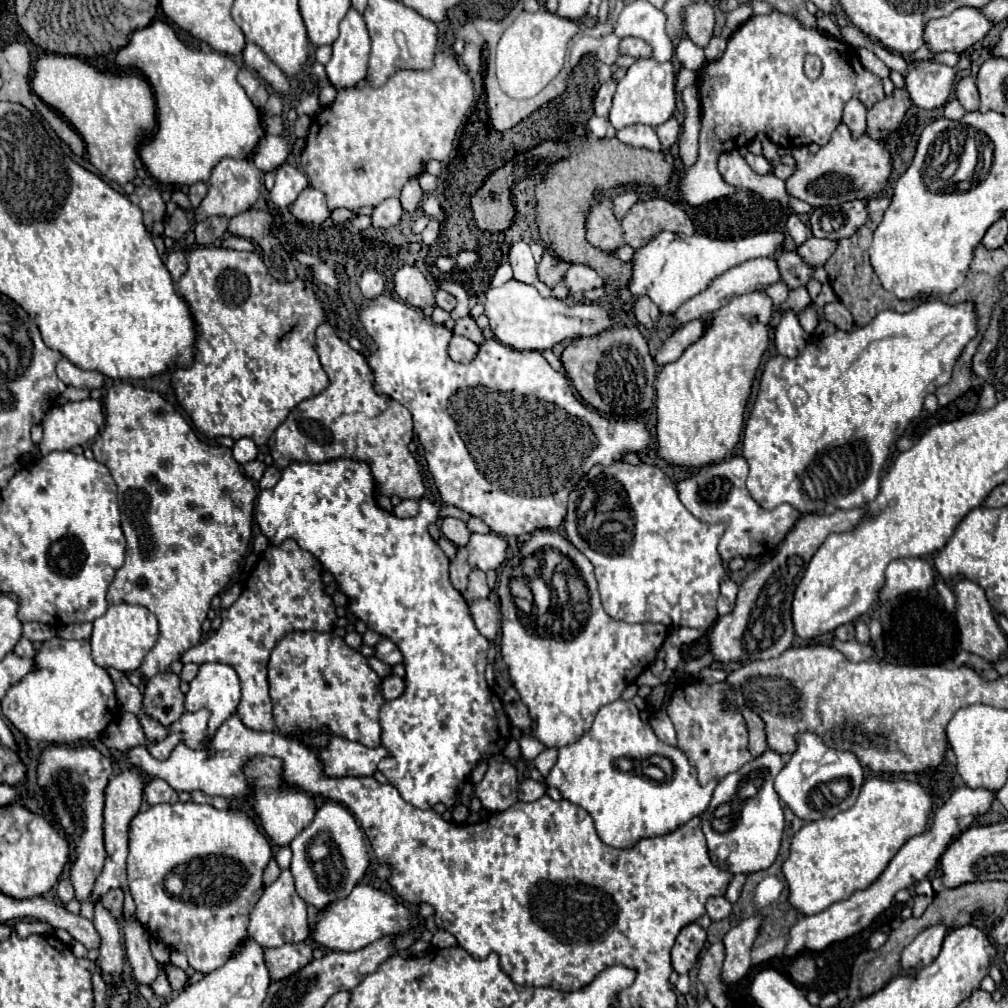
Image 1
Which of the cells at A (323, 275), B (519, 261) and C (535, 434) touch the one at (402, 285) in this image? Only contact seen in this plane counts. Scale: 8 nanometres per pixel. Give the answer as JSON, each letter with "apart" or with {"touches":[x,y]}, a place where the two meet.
{"A":"apart","B":"apart","C":{"touches":[407,303]}}

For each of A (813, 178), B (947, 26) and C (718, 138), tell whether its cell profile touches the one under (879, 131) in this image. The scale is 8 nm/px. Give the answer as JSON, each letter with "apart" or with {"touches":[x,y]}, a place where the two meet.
{"A":{"touches":[881,138]},"B":"apart","C":{"touches":[876,101]}}

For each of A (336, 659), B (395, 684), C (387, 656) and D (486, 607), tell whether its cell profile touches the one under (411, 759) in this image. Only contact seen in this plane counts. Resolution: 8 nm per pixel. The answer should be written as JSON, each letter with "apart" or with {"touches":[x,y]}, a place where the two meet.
{"A":{"touches":[379,723]},"B":{"touches":[402,693]},"C":{"touches":[395,645]},"D":{"touches":[475,625]}}

